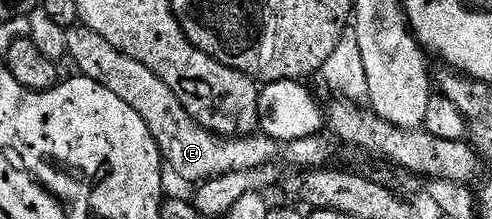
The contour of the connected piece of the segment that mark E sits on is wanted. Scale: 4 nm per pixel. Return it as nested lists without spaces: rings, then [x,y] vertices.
[[[73,27],[68,30],[67,56],[70,55],[76,60],[76,65],[81,74],[106,87],[106,91],[114,91],[122,103],[134,107],[142,119],[146,119],[146,127],[150,127],[150,133],[159,145],[161,156],[167,168],[180,179],[190,183],[199,184],[201,181],[208,181],[222,174],[237,173],[238,171],[252,170],[254,167],[264,166],[275,162],[279,142],[273,137],[253,135],[250,137],[220,137],[212,133],[206,127],[202,127],[189,115],[186,107],[138,59],[130,59],[130,55],[122,55],[118,47],[110,47],[102,35],[83,27]]]

